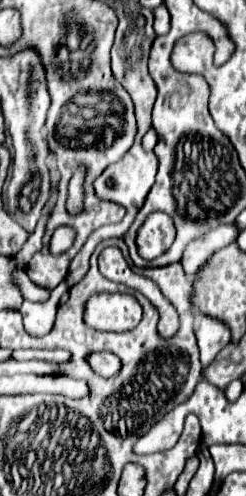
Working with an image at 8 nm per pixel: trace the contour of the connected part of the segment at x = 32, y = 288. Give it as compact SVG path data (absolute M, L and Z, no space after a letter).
M21 269L21 271L17 271L17 283L19 283L19 287L21 287L21 291L23 291L23 297L27 299L27 301L47 301L49 299L49 289L43 289L43 287L39 287L39 285L35 285L33 281L29 281L29 277L27 277L27 273Z

